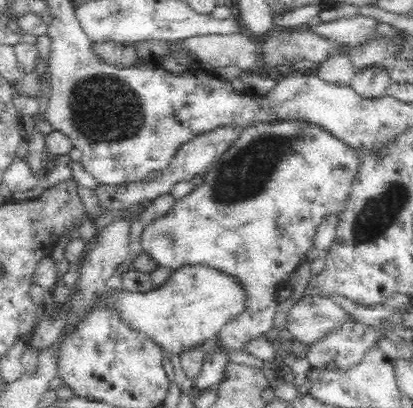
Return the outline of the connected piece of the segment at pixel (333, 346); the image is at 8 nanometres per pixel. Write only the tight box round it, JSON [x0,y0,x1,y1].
[307,316,385,369]

